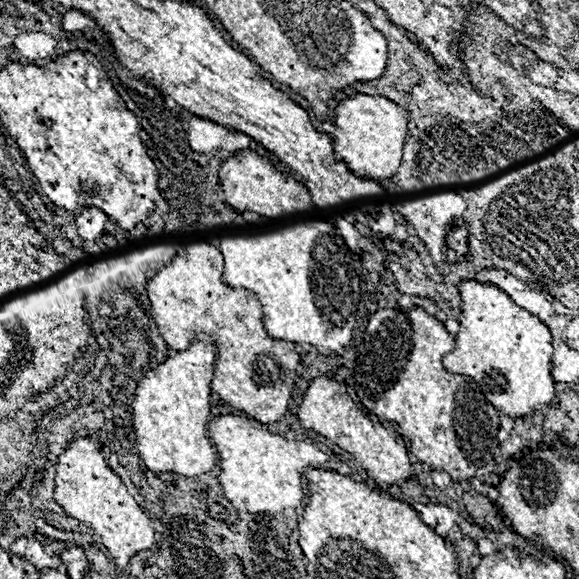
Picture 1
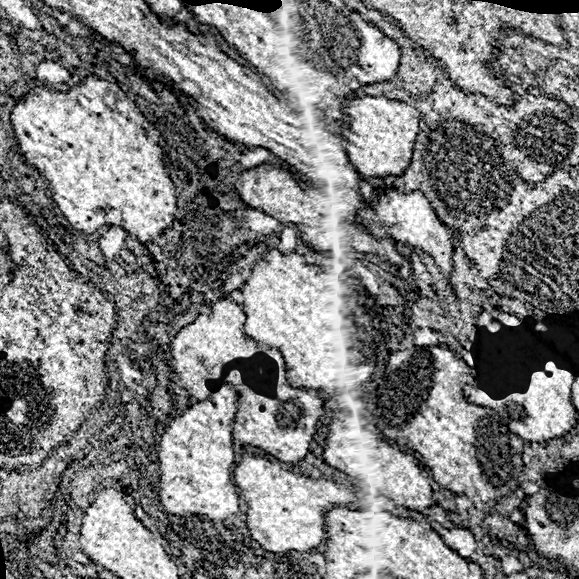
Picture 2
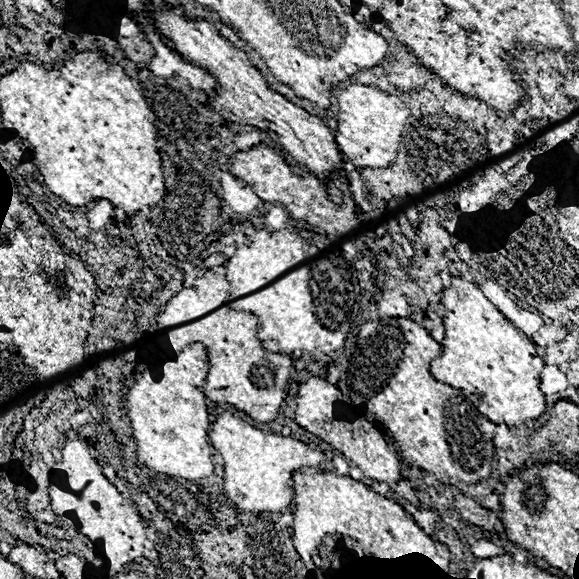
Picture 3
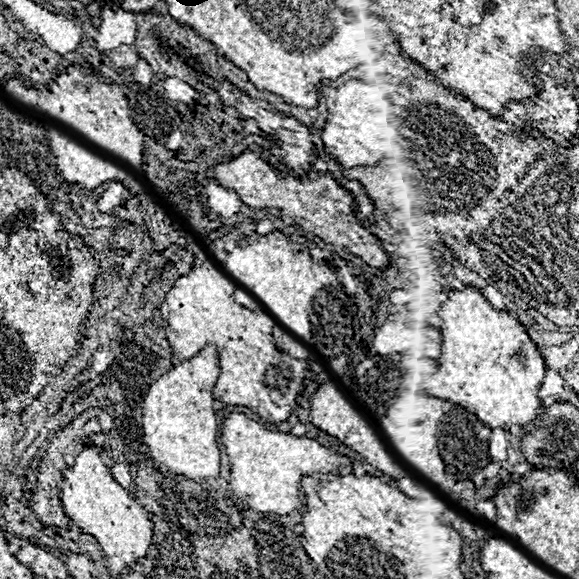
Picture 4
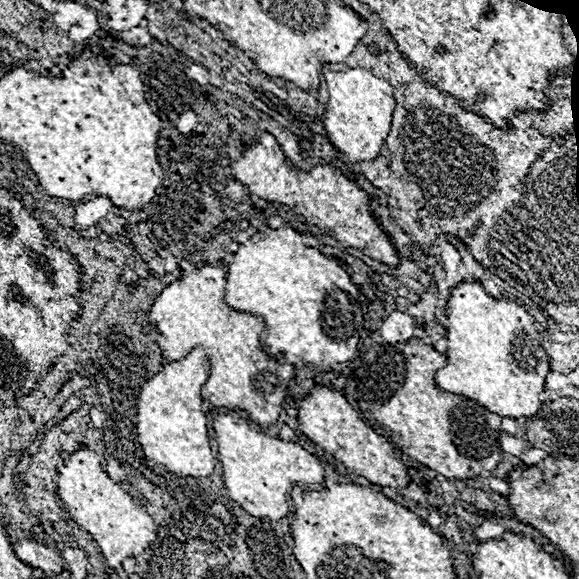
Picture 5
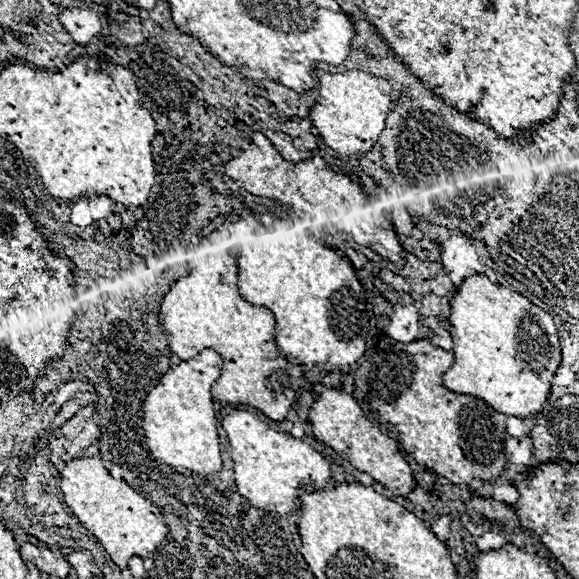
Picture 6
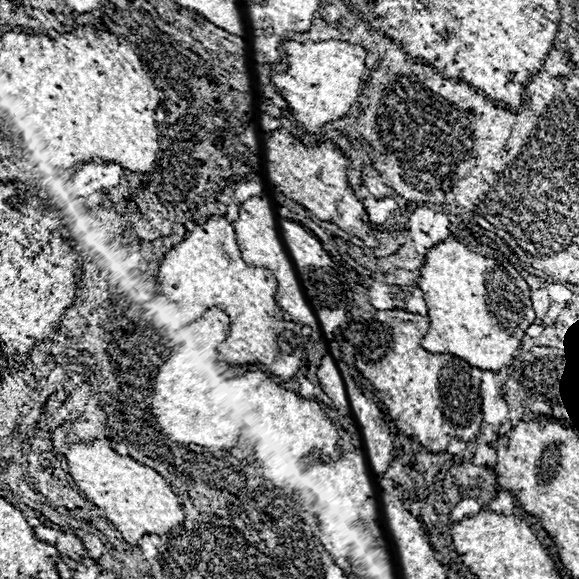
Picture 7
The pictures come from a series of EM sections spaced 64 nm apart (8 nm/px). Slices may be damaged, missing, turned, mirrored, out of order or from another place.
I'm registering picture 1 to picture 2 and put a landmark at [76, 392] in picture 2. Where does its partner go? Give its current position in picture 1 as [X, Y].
[52, 335]

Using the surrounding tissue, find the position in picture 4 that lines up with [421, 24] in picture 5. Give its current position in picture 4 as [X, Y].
[423, 23]

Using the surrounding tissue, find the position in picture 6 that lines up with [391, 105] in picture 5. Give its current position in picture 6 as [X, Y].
[389, 105]

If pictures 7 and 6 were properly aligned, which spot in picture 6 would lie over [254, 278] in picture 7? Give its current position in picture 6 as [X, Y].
[253, 316]

